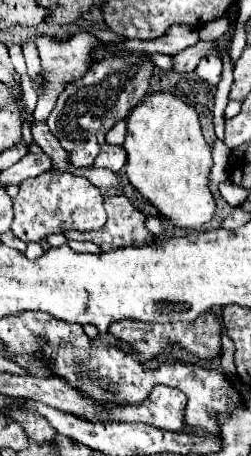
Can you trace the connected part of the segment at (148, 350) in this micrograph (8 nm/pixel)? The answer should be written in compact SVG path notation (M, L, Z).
M206 311L192 323L158 325L158 323L136 323L132 319L124 319L124 323L112 323L112 327L108 327L110 335L114 335L122 343L130 345L136 353L140 353L148 361L162 355L162 351L166 351L170 347L186 349L188 353L196 355L200 361L212 361L214 357L218 357L222 353L222 343L220 343L222 331L224 331L224 327L220 323L220 315L214 311Z

